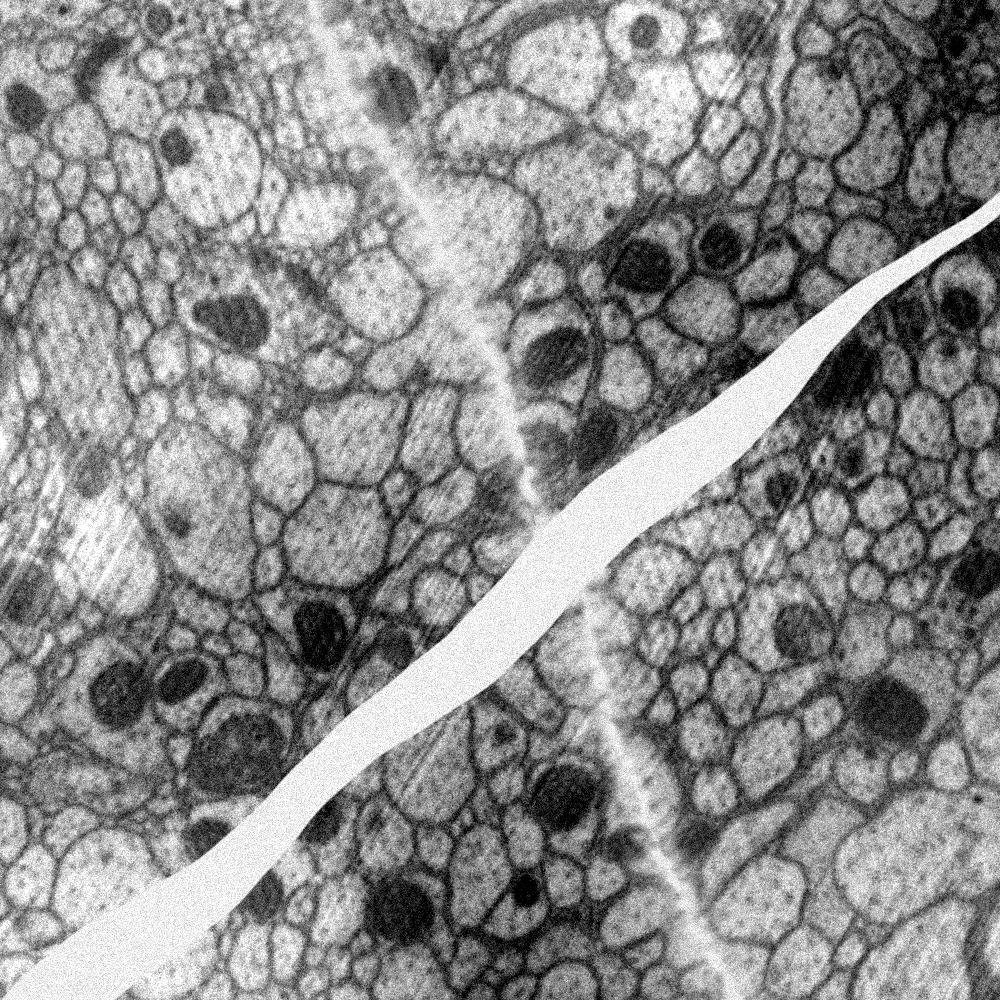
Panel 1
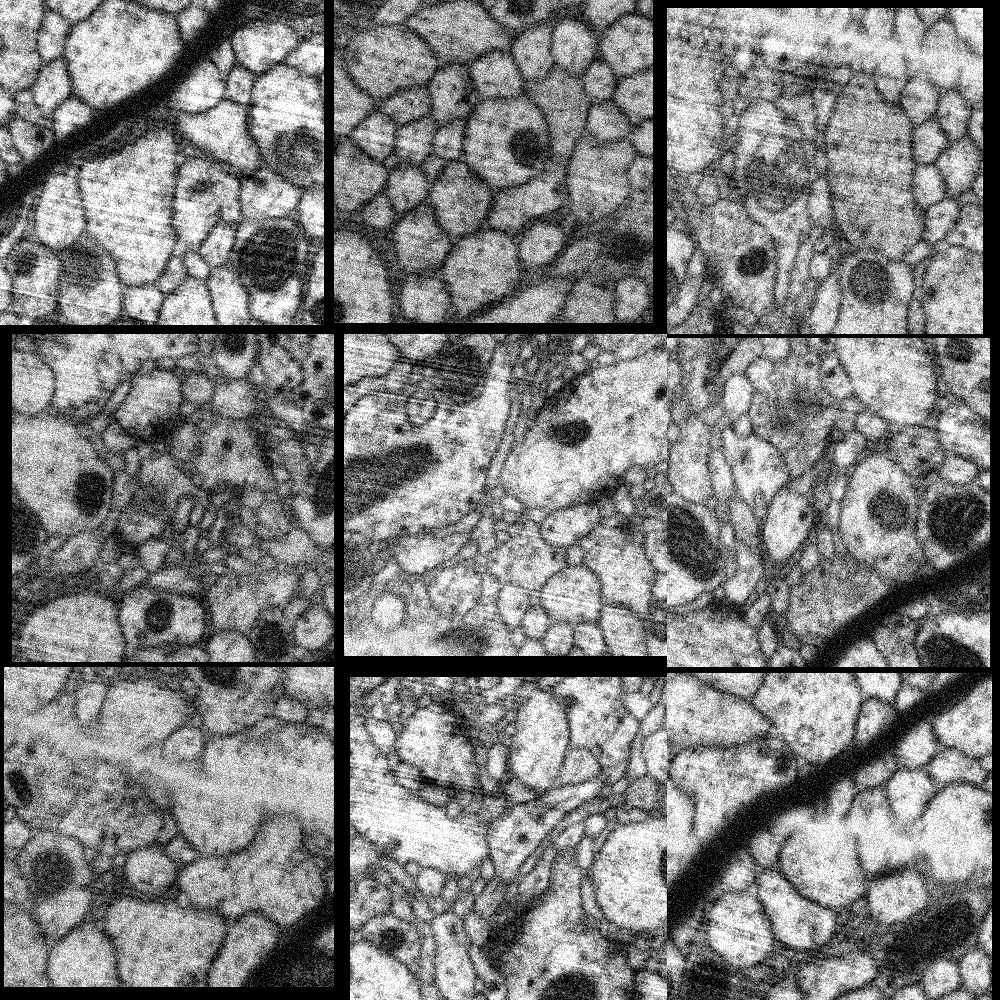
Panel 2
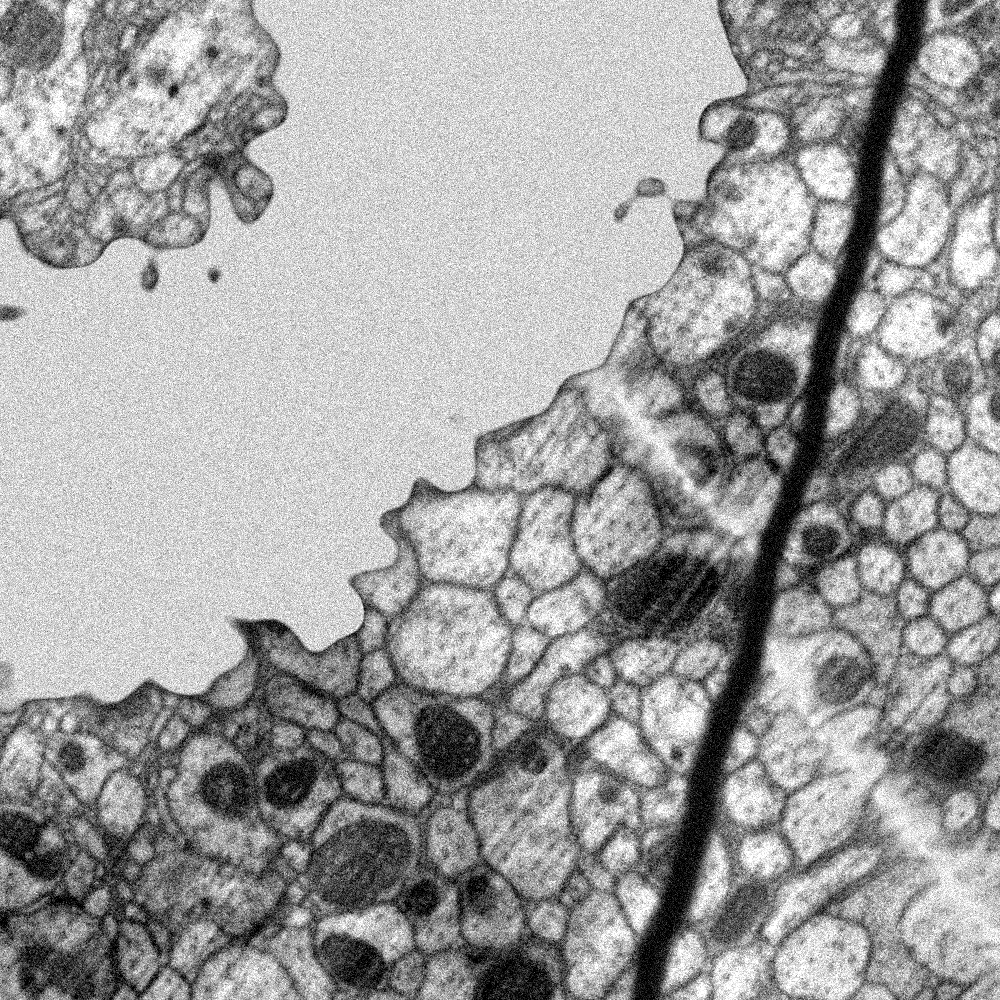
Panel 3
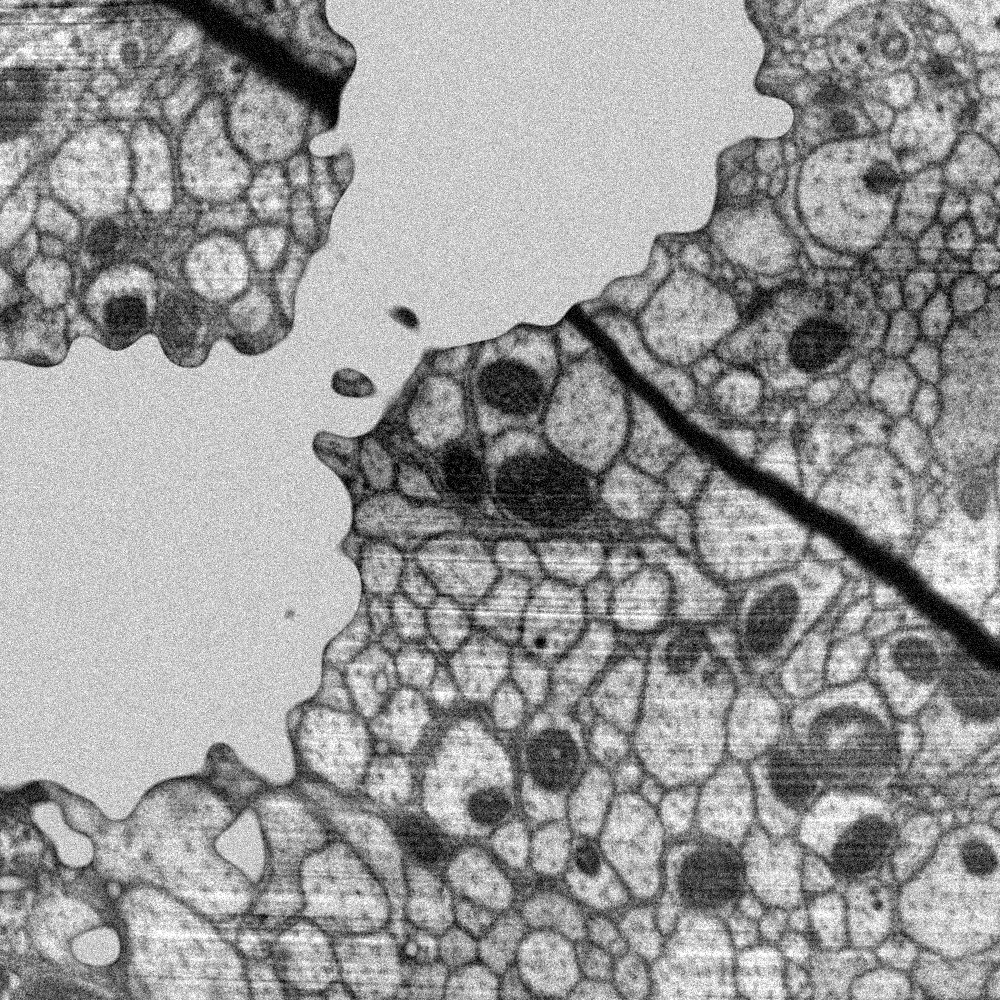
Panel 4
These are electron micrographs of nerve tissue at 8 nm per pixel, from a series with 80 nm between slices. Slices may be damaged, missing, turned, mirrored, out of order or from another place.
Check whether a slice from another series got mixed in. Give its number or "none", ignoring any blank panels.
none

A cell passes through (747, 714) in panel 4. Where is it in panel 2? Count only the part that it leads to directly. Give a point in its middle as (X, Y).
(60, 216)

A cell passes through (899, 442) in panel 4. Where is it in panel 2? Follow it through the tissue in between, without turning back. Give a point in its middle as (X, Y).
(940, 220)

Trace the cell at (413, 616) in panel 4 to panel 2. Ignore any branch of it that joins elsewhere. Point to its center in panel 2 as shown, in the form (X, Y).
(414, 140)

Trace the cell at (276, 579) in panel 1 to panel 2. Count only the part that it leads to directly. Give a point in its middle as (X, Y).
(53, 85)

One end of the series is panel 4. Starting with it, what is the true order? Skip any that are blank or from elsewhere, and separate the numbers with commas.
4, 1, 3, 2

